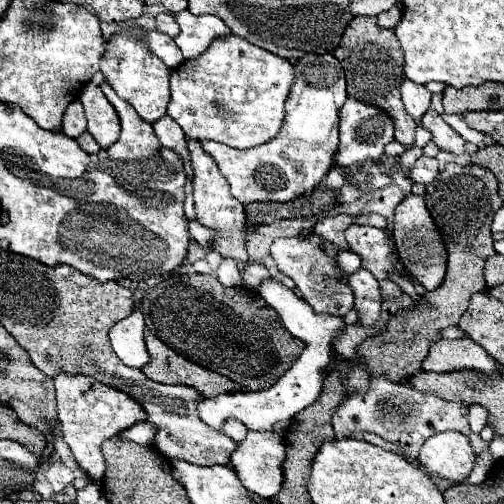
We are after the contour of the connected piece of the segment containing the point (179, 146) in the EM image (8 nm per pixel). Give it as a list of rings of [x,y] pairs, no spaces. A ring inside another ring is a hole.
[[[163,116],[161,120],[155,122],[155,134],[165,148],[177,152],[183,158],[183,166],[187,166],[185,174],[187,174],[187,178],[191,178],[193,166],[191,166],[191,156],[189,156],[189,150],[187,150],[187,136],[181,130],[181,126],[171,116]]]

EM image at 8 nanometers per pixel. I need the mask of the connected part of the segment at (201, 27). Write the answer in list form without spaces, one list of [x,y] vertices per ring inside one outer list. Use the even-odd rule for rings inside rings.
[[[183,10],[175,16],[181,26],[181,34],[175,38],[185,60],[199,56],[217,36],[227,36],[231,30],[217,16],[193,16],[189,10]]]

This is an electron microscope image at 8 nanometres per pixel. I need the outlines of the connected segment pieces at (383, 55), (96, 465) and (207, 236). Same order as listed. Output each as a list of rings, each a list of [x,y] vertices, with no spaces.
[[[353,18],[333,54],[343,64],[347,94],[387,110],[395,122],[395,140],[405,148],[411,148],[415,142],[417,120],[407,114],[401,102],[399,82],[403,80],[403,52],[393,30],[379,30],[375,18]]]
[[[63,372],[55,378],[55,388],[63,438],[69,444],[77,464],[91,476],[93,482],[101,482],[105,472],[105,460],[101,456],[99,446],[121,430],[147,422],[147,414],[143,406],[135,402],[135,398],[131,398],[129,394],[103,382],[97,382],[95,378],[89,378],[85,374]]]
[[[189,220],[189,228],[191,228],[191,238],[195,240],[195,242],[199,242],[201,246],[209,246],[211,244],[211,230],[207,230],[205,226],[201,226],[199,222],[195,222],[195,220]]]

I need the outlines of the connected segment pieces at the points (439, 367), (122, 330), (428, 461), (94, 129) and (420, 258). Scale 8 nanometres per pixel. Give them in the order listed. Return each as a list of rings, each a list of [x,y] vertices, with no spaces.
[[[471,338],[459,340],[437,340],[431,342],[429,354],[423,360],[423,370],[427,372],[453,372],[453,370],[479,370],[479,372],[497,372],[495,360]]]
[[[135,308],[125,320],[119,320],[109,330],[113,350],[119,356],[119,360],[125,362],[127,366],[143,368],[149,362],[143,330],[145,330],[145,320],[141,308]]]
[[[441,432],[423,444],[419,462],[443,478],[461,482],[475,468],[475,452],[461,432]]]
[[[85,84],[79,100],[85,106],[87,114],[87,132],[97,140],[101,148],[109,148],[119,138],[119,116],[111,102],[105,98],[99,86]]]
[[[409,194],[397,208],[395,208],[395,222],[393,222],[393,240],[399,254],[401,264],[405,266],[407,274],[423,284],[427,290],[435,290],[441,286],[447,270],[447,248],[441,240],[441,234],[425,206],[423,196]]]

